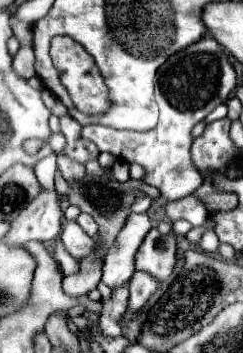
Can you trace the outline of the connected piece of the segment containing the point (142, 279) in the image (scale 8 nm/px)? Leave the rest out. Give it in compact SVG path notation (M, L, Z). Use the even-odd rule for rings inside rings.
M136 271L130 279L130 311L138 311L156 291L158 281L144 271Z

